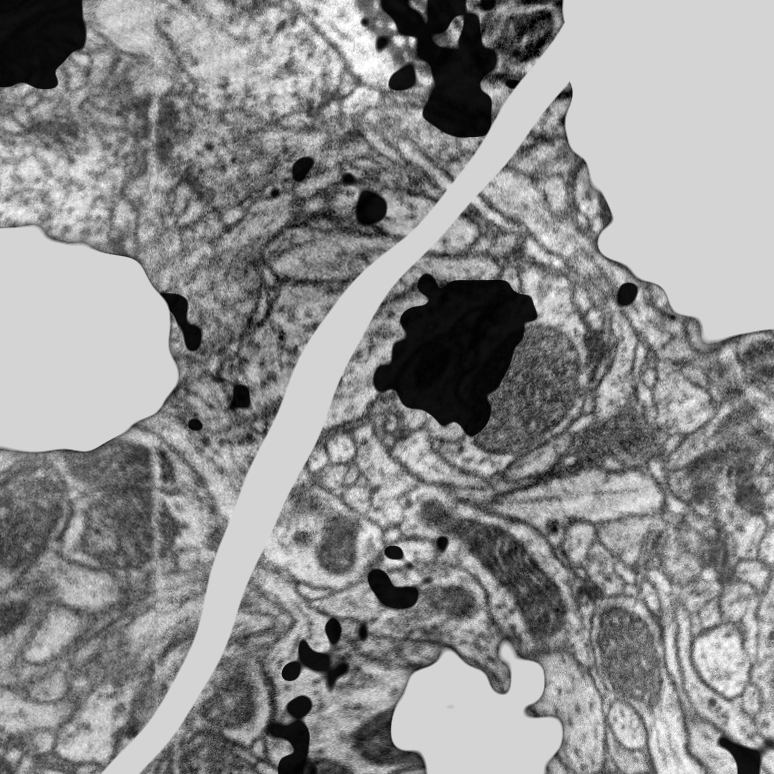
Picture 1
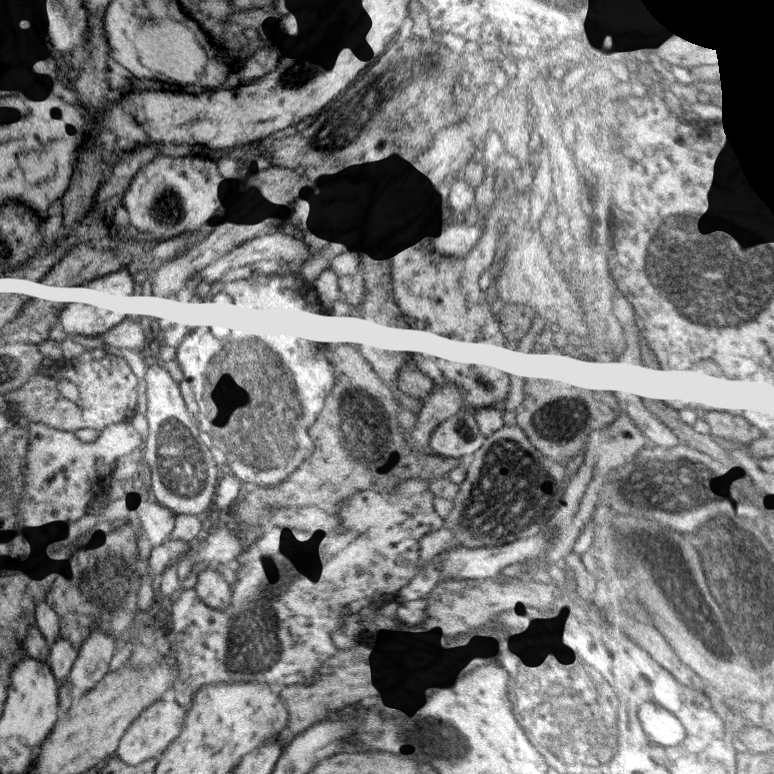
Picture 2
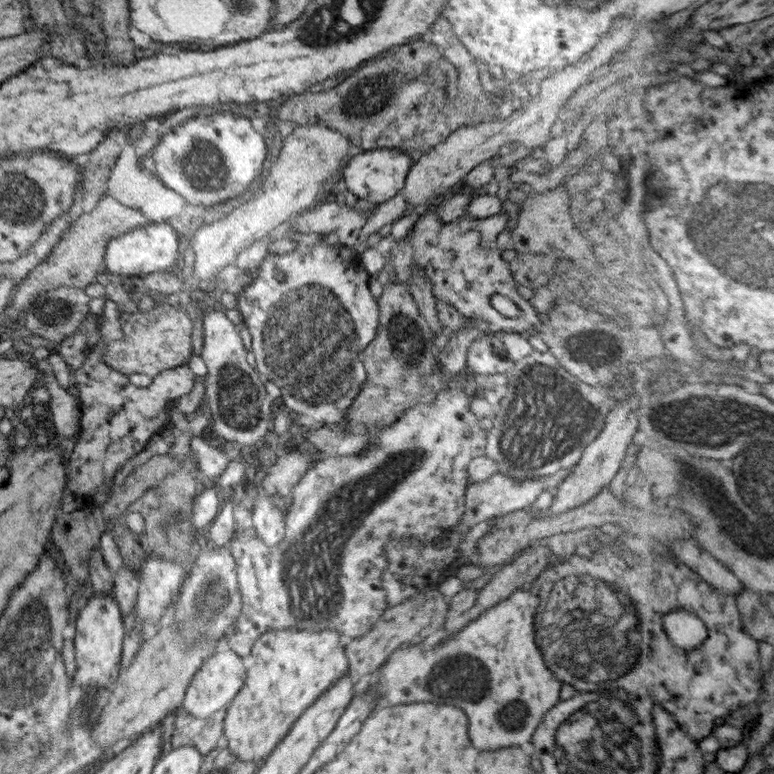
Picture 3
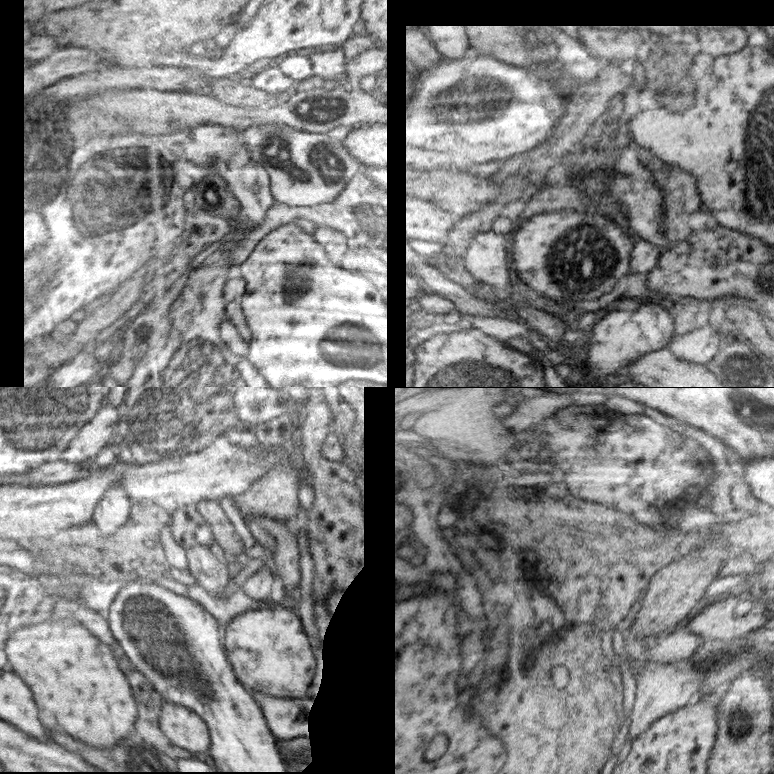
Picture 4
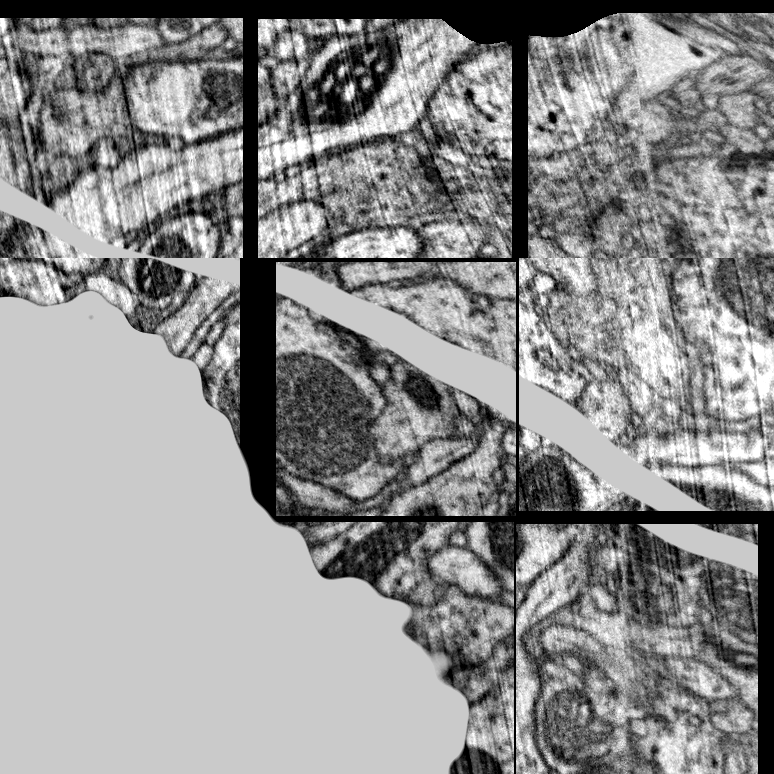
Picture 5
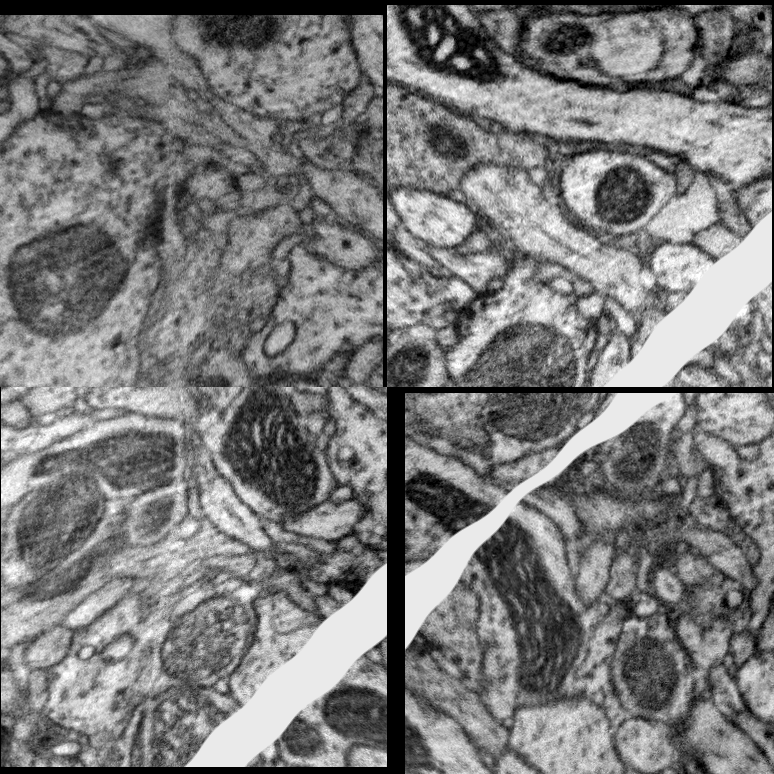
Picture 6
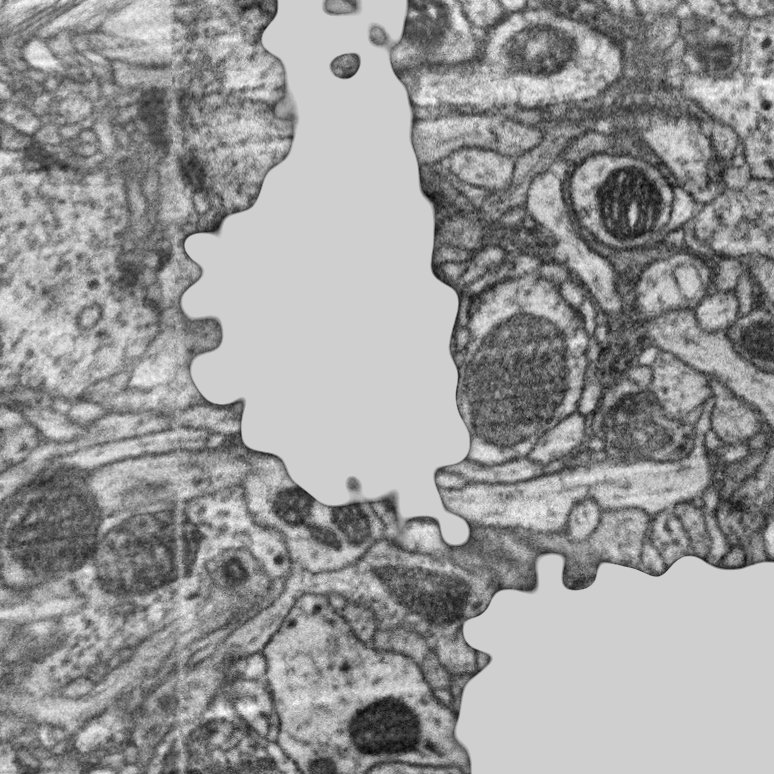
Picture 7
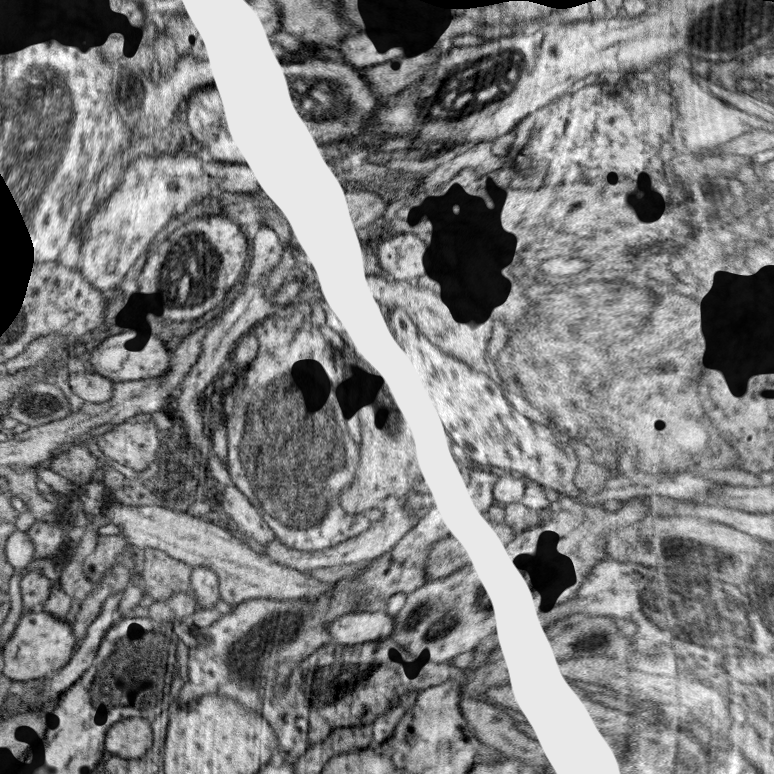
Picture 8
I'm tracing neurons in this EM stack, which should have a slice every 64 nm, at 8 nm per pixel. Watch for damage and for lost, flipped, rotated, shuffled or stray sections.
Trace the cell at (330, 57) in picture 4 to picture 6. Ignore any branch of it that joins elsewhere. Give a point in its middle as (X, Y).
(534, 639)

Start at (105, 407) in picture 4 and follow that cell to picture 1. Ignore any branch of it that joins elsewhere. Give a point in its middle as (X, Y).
(542, 459)

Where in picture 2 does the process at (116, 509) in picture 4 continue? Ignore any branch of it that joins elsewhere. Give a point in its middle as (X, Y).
(212, 589)

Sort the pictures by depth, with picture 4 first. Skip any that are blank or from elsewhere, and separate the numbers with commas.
4, 7, 8, 1, 5, 6, 3, 2

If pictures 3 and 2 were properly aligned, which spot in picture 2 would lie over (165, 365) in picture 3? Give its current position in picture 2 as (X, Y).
(109, 420)

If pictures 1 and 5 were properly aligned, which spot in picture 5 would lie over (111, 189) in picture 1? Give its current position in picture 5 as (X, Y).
(696, 217)

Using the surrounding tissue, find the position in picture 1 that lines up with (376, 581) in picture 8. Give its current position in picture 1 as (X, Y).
(416, 507)

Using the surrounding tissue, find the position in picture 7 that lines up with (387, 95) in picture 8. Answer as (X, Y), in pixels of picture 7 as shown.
(491, 39)

